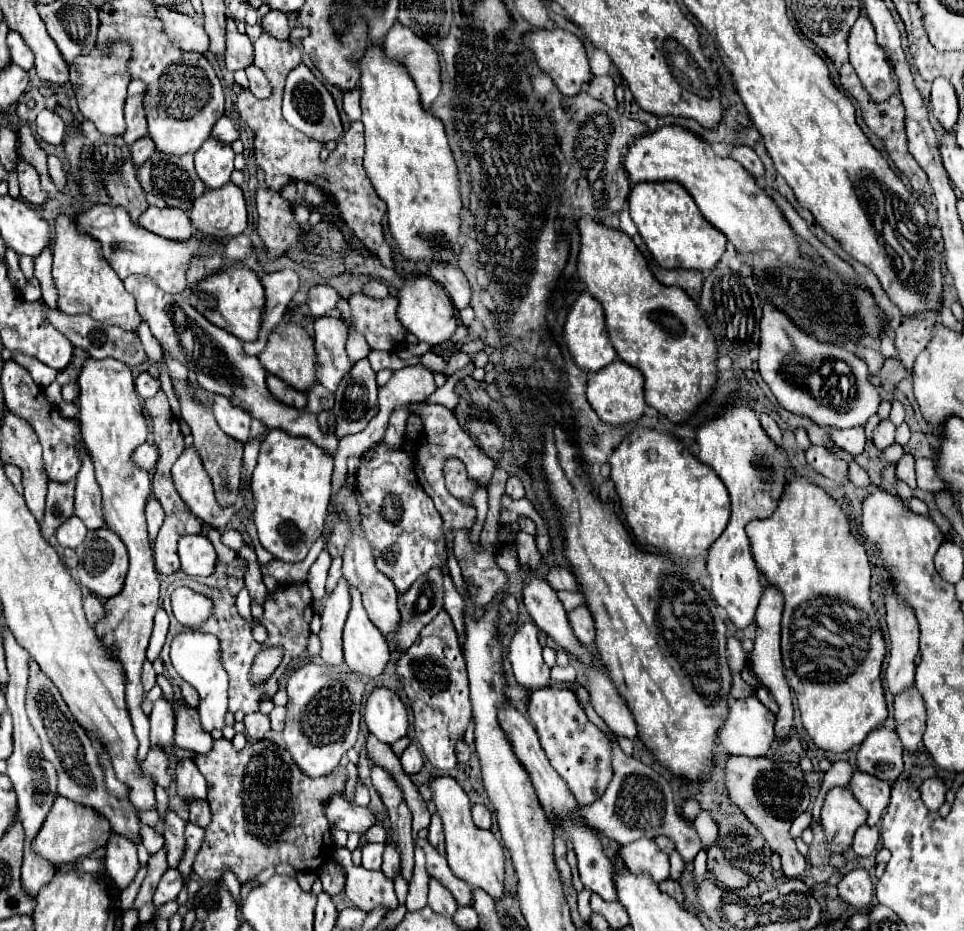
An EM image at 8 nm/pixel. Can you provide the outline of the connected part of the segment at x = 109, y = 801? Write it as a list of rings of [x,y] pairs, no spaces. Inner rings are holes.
[[[30,659],[28,665],[30,665],[30,673],[28,673],[28,687],[26,687],[26,713],[42,741],[44,757],[48,757],[48,761],[56,767],[58,793],[72,801],[94,807],[96,811],[100,811],[102,815],[108,817],[112,831],[128,837],[130,841],[134,841],[138,845],[142,841],[142,835],[140,835],[140,821],[136,817],[136,811],[132,809],[132,803],[126,799],[118,799],[106,791],[104,771],[102,771],[102,765],[98,759],[98,749],[94,749],[92,739],[84,733],[84,729],[80,729],[80,725],[76,725],[60,691],[42,673],[42,669],[36,665],[36,661]]]

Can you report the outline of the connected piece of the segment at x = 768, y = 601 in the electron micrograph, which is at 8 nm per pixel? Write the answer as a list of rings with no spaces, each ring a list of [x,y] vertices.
[[[766,585],[764,595],[760,599],[760,605],[756,609],[756,641],[754,641],[754,653],[750,657],[750,669],[756,673],[758,681],[764,683],[770,693],[774,695],[776,703],[780,705],[780,713],[776,717],[776,737],[782,739],[790,733],[794,725],[794,709],[792,709],[792,695],[788,681],[784,677],[784,667],[782,667],[782,657],[780,657],[780,619],[782,619],[782,609],[784,609],[784,597],[774,585]]]

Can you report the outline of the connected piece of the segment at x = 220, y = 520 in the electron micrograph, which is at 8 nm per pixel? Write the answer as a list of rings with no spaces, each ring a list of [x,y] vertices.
[[[194,445],[184,447],[182,455],[172,467],[172,479],[182,501],[210,527],[226,525],[230,517],[244,507],[244,497],[238,497],[232,506],[218,505],[212,489],[212,479],[206,473]]]

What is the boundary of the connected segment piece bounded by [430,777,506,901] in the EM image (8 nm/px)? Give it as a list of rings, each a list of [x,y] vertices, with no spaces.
[[[438,777],[430,783],[432,799],[436,803],[436,811],[444,821],[444,835],[446,835],[446,857],[450,869],[466,881],[472,889],[486,891],[492,899],[500,901],[506,895],[504,889],[504,851],[500,841],[494,837],[492,831],[482,831],[474,825],[470,815],[470,801],[466,791],[452,779],[452,777]]]

